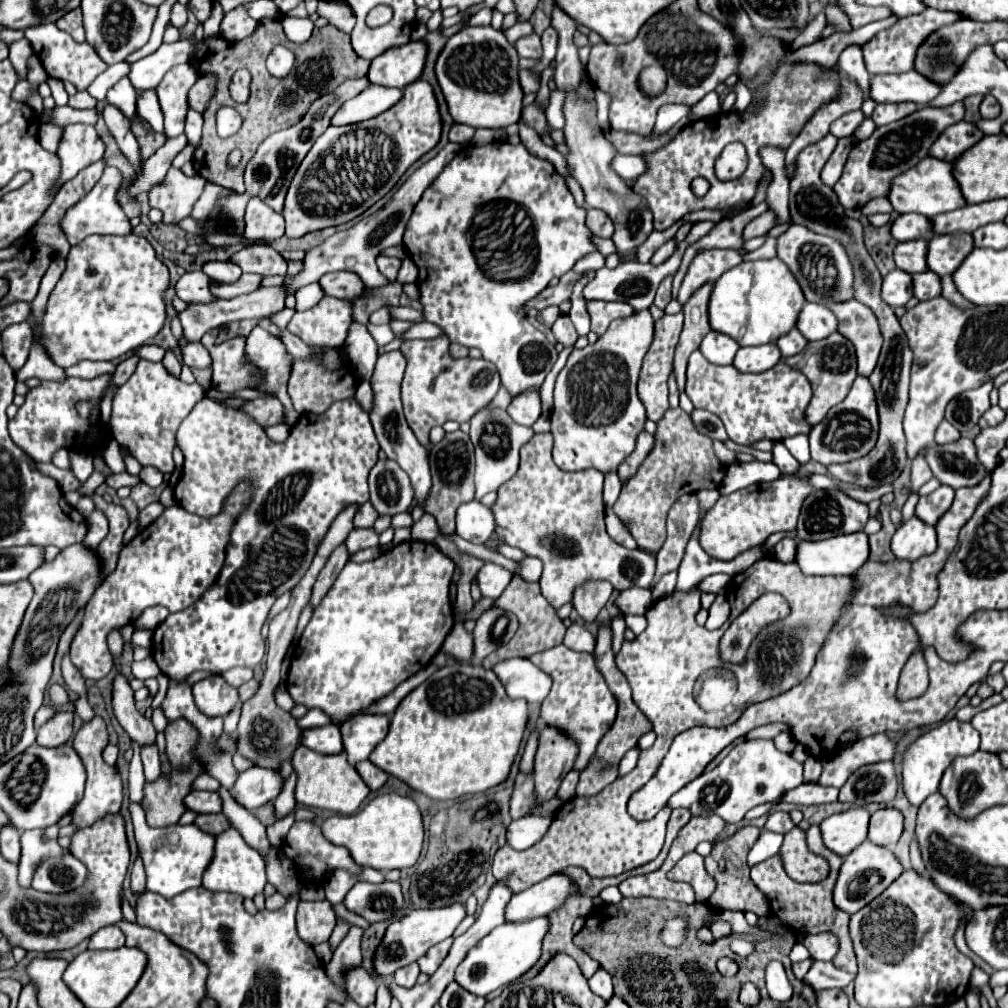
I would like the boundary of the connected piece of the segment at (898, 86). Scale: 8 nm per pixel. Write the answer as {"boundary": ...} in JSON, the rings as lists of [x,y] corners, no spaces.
{"boundary":[[[910,70],[906,74],[880,74],[870,78],[870,98],[878,104],[890,102],[916,102],[928,104],[940,92],[938,84],[932,84],[922,74]]]}

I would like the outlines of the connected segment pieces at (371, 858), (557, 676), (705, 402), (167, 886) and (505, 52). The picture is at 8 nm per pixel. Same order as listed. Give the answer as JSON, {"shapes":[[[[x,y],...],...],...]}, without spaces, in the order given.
{"shapes":[[[[398,794],[376,796],[360,812],[352,816],[326,818],[322,824],[322,834],[332,844],[344,846],[356,860],[356,864],[370,866],[380,872],[414,866],[420,856],[424,840],[422,816],[416,802],[412,798],[404,798]]],[[[560,644],[556,648],[550,648],[548,652],[534,654],[530,660],[540,670],[544,670],[554,682],[550,694],[542,702],[540,718],[546,726],[552,726],[552,728],[564,732],[564,736],[568,736],[570,740],[576,740],[578,756],[576,756],[574,768],[584,770],[588,766],[590,758],[594,756],[600,738],[604,736],[604,732],[608,732],[608,728],[612,726],[612,722],[616,718],[616,710],[618,710],[616,698],[604,684],[604,676],[600,676],[598,668],[594,664],[594,658],[590,654],[574,652],[574,650],[566,648],[564,644]]],[[[700,350],[690,354],[686,394],[696,408],[714,412],[726,426],[732,442],[750,446],[762,438],[786,440],[796,434],[808,434],[804,410],[812,398],[812,388],[800,370],[778,362],[774,368],[760,374],[742,374],[734,366],[716,366],[708,362]]],[[[140,804],[130,806],[130,816],[134,822],[138,852],[146,870],[146,890],[162,894],[164,898],[174,898],[190,888],[198,888],[202,884],[202,874],[214,854],[214,836],[202,832],[194,824],[172,824],[168,828],[152,828],[148,826],[146,812]]],[[[462,28],[444,44],[434,70],[454,122],[472,128],[508,128],[520,120],[524,92],[518,82],[518,54],[502,30]]]]}

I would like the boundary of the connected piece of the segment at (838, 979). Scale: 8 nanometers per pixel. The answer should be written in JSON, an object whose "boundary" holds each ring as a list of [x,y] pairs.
{"boundary":[[[814,962],[810,968],[812,976],[806,976],[804,980],[814,988],[814,990],[828,990],[828,988],[846,988],[856,976],[836,970],[832,962]]]}

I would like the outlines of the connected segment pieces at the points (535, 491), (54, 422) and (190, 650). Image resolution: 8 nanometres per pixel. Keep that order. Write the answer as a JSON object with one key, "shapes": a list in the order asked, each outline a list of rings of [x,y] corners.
{"shapes":[[[[534,434],[520,450],[518,472],[498,488],[498,498],[492,506],[496,520],[494,536],[544,562],[540,588],[554,608],[572,602],[576,586],[586,580],[608,580],[622,592],[634,586],[648,588],[654,578],[654,554],[640,548],[628,550],[608,536],[602,486],[604,474],[600,470],[560,470],[552,460],[552,434]]],[[[100,376],[94,380],[80,380],[80,378],[68,378],[64,382],[42,382],[38,388],[34,388],[28,396],[24,406],[20,406],[18,414],[8,422],[10,436],[16,446],[20,446],[32,460],[36,462],[50,462],[52,454],[64,446],[64,434],[66,430],[76,432],[76,444],[92,450],[100,450],[104,440],[104,428],[92,426],[88,416],[94,404],[100,402],[100,394],[106,390],[110,382],[110,376]]],[[[204,398],[202,402],[196,404],[196,408],[190,412],[190,416],[180,424],[178,434],[176,434],[176,444],[178,444],[178,448],[180,448],[182,454],[184,454],[184,478],[176,484],[174,496],[176,496],[178,504],[180,504],[184,510],[188,510],[190,514],[196,514],[196,516],[202,516],[202,518],[212,518],[212,516],[216,516],[218,512],[222,512],[224,500],[232,494],[232,490],[234,490],[240,482],[248,482],[250,488],[252,488],[250,504],[246,504],[246,508],[238,514],[236,524],[234,524],[232,530],[230,530],[230,542],[228,542],[228,546],[226,546],[226,560],[224,560],[224,566],[222,566],[222,572],[220,572],[220,578],[216,580],[216,584],[212,584],[212,586],[200,596],[200,600],[196,600],[196,604],[192,604],[192,608],[186,608],[184,612],[170,614],[170,616],[154,630],[154,636],[152,636],[152,656],[154,656],[156,664],[158,664],[158,668],[162,670],[162,674],[166,674],[166,676],[170,678],[166,698],[164,698],[162,704],[160,704],[160,708],[162,708],[164,716],[166,716],[166,720],[172,722],[172,720],[184,718],[184,720],[188,720],[188,722],[198,730],[200,740],[198,740],[198,744],[196,744],[196,748],[194,748],[194,756],[202,760],[200,764],[204,764],[204,772],[206,772],[206,774],[214,776],[224,788],[232,788],[234,780],[238,778],[238,772],[236,772],[234,766],[232,766],[232,754],[230,754],[230,752],[220,752],[220,748],[218,748],[218,744],[216,744],[218,736],[222,734],[222,720],[220,720],[220,718],[208,718],[208,716],[204,716],[204,714],[198,710],[190,688],[191,685],[186,682],[186,678],[188,678],[194,670],[210,670],[210,672],[214,672],[214,674],[222,674],[222,672],[226,672],[226,670],[230,670],[230,668],[236,668],[236,666],[254,668],[256,664],[262,662],[262,658],[264,658],[264,654],[266,654],[266,642],[264,642],[260,630],[262,630],[262,626],[264,626],[264,622],[266,622],[266,618],[268,618],[268,612],[270,612],[272,604],[276,602],[278,596],[282,596],[284,592],[292,590],[292,588],[302,580],[304,572],[310,568],[310,564],[312,564],[312,560],[314,560],[314,554],[316,554],[316,548],[318,548],[320,540],[326,536],[326,532],[328,532],[328,528],[330,528],[330,524],[332,524],[332,518],[336,518],[336,516],[342,512],[342,508],[346,508],[346,506],[350,506],[350,504],[364,504],[364,502],[368,502],[368,498],[370,498],[370,494],[368,494],[368,472],[372,470],[372,466],[374,466],[376,460],[378,460],[380,444],[378,444],[378,440],[376,440],[376,436],[374,436],[374,430],[372,430],[372,424],[370,424],[368,414],[362,410],[362,406],[356,402],[356,398],[338,400],[338,402],[334,402],[324,414],[318,414],[318,416],[316,416],[316,414],[302,414],[302,416],[298,418],[298,422],[290,428],[290,436],[288,436],[284,442],[272,442],[272,440],[264,434],[264,428],[262,428],[250,414],[246,414],[242,408],[232,408],[232,406],[216,404],[216,402],[208,400],[208,398]]]]}

